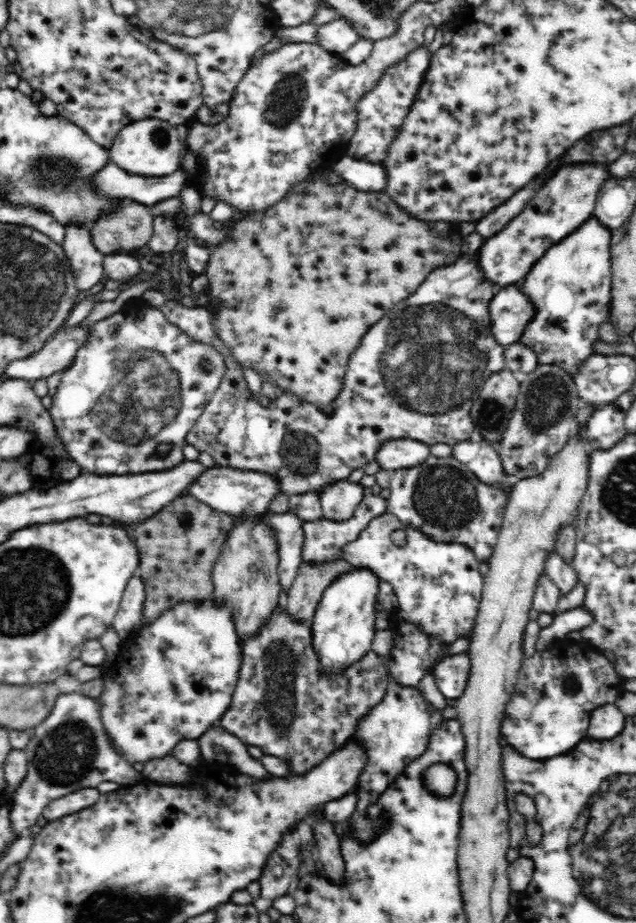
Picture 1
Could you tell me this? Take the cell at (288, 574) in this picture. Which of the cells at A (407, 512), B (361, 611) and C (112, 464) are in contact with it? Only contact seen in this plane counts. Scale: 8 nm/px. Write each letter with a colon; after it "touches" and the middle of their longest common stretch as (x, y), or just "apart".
A: apart
B: apart
C: apart

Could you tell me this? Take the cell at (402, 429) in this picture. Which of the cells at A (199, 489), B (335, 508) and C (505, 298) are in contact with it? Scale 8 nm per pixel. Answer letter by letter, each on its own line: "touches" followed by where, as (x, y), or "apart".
A: touches (255, 471)
B: touches (333, 482)
C: touches (490, 320)

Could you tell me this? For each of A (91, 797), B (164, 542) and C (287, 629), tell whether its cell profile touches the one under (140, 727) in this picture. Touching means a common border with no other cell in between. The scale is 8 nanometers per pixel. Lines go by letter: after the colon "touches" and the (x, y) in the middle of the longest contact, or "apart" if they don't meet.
A: apart
B: touches (171, 607)
C: touches (233, 691)

